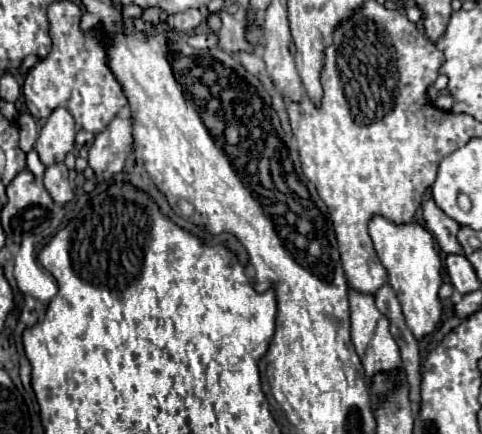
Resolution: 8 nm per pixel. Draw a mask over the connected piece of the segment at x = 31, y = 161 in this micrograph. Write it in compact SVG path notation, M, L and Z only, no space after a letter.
M31 150L31 152L27 154L27 168L29 168L37 178L41 178L43 172L45 172L45 164L39 160L39 154L37 154L35 150Z

